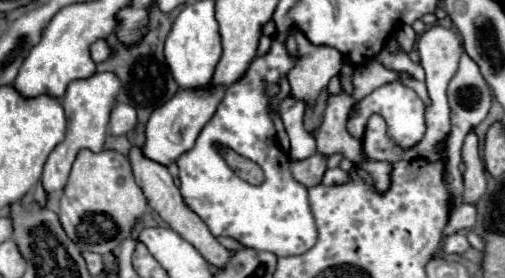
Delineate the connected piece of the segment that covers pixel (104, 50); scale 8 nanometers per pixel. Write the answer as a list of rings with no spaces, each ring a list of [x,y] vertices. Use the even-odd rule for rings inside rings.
[[[96,40],[92,46],[90,46],[90,58],[98,64],[98,62],[104,62],[106,58],[110,56],[110,48],[106,44],[106,40]]]

